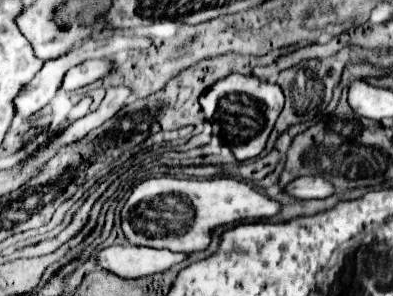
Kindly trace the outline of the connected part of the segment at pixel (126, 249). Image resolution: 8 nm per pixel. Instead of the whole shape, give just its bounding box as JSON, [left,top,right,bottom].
[96,245,188,277]

